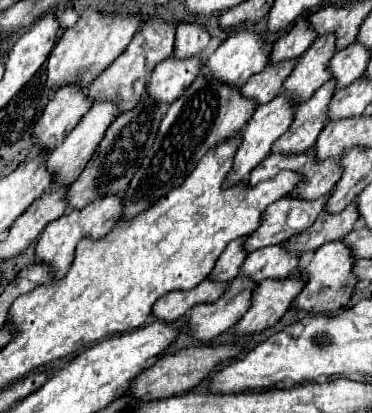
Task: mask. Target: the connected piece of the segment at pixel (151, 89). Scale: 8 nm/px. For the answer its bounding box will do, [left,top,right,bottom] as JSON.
[147,57,203,103]

